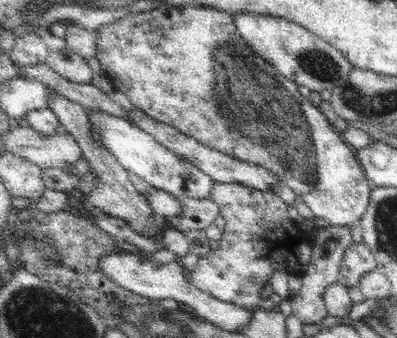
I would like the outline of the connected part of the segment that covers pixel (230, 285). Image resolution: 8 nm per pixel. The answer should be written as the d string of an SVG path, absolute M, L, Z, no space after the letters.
M216 182L209 199L218 204L226 220L225 234L218 249L199 257L194 270L187 274L192 287L216 300L252 309L261 300L260 291L270 281L274 269L287 274L302 274L306 269L313 252L309 246L313 238L289 219L288 206L275 194Z

